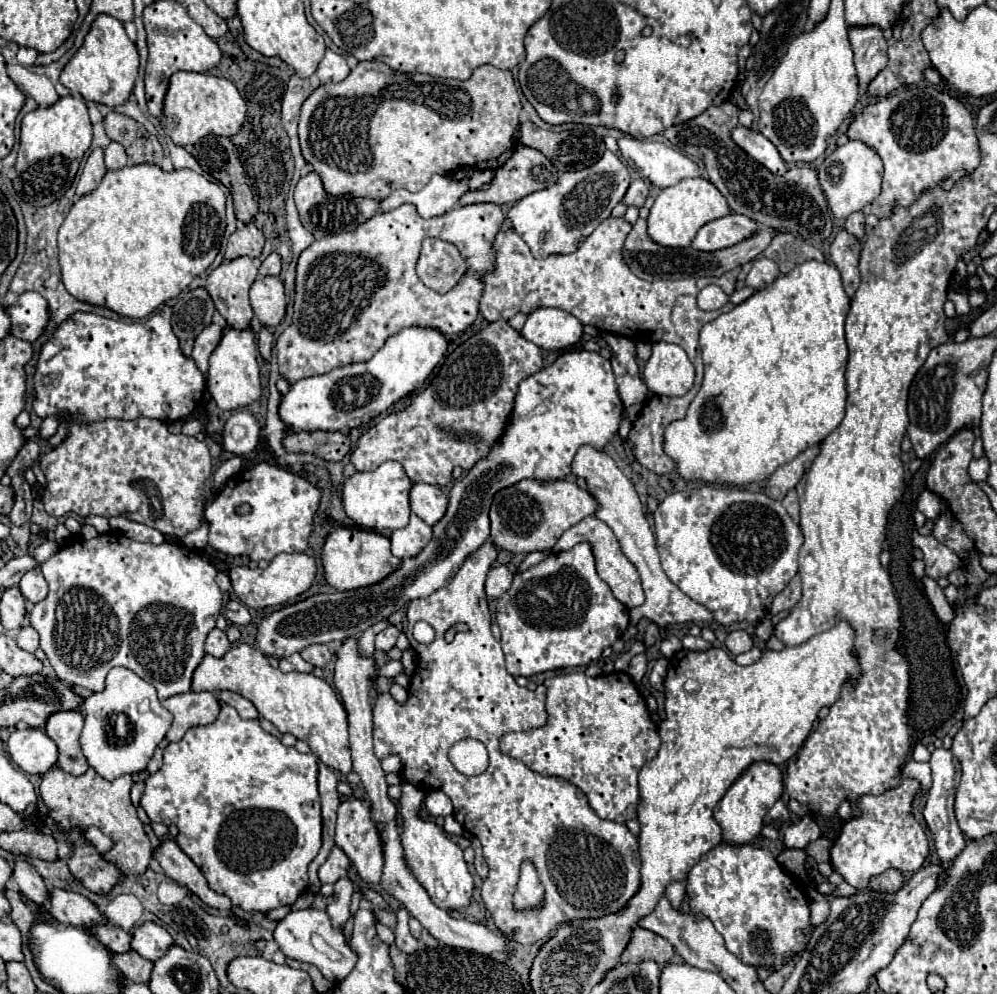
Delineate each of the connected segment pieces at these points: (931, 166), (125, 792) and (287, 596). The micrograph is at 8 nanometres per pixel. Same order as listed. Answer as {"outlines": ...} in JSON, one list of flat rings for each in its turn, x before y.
{"outlines":[[[913,85,867,105,849,125,847,137,871,145,885,163,883,189,873,201,873,213,877,217,887,217,895,203,903,207,911,205,925,187,941,183,945,175,957,177,967,169,973,171,981,157,971,113,961,101,933,85]],[[53,767,43,775,41,799,47,803,49,817,55,821,55,825,61,827,61,831,69,831,75,825,99,827,115,843,115,847,105,857,113,861,125,875,143,875,153,857,153,845,149,841,145,825,137,817,135,805,131,803,131,785,131,775,121,775,113,781,107,781,95,769,89,769,87,773,75,777,59,767]],[[279,553,267,569,249,569,249,567,233,567,229,571,233,591,239,601,249,609,265,609,275,605,285,605,287,601,299,597,307,589,311,589,315,581,315,559,307,553]]]}

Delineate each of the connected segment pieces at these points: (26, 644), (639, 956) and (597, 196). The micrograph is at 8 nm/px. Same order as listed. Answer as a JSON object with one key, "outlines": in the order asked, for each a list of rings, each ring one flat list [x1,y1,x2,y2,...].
{"outlines":[[[23,627,17,635,17,645,29,653,35,653,39,647,39,633,33,627]],[[635,927,631,933,631,939,621,955,621,963,629,963,629,961,643,961,643,959,653,959,659,965,667,963,671,957,675,955,673,945,663,939,661,935]],[[605,151,595,165,581,171,563,173,553,187,519,199,509,209,509,219,513,223,513,229,529,245,531,253,537,259,549,257,553,253,569,255,575,253,581,241,585,241,597,229,597,225,611,215,611,209,623,199,625,191,629,189,629,181,629,169,619,161,615,153]]]}

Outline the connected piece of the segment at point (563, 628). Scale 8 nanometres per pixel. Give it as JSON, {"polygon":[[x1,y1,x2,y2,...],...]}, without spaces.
{"polygon":[[589,543,551,553,529,571,517,573,509,591,497,601,495,617,501,627,507,671,513,677,531,677,565,667,587,667,629,625,629,609,613,597,607,583,597,575]]}

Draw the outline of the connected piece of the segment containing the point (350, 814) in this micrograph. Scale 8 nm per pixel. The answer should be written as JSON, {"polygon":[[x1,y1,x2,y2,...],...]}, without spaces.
{"polygon":[[349,799,343,801,337,809,337,829,335,829,335,845,339,845,345,855,351,859,355,865,357,873,365,883,377,885,381,881,381,869,385,865,385,855,383,855,383,841,379,835,377,823,371,819,371,807,361,801,361,799]]}

